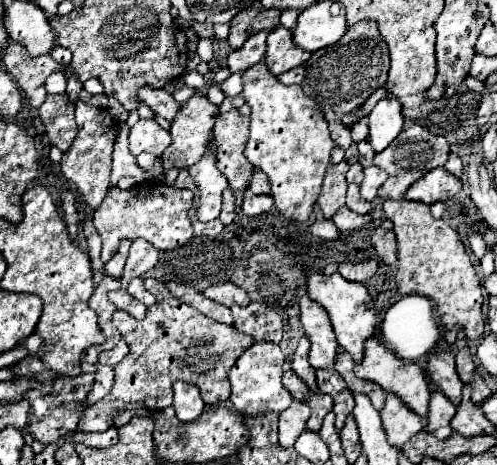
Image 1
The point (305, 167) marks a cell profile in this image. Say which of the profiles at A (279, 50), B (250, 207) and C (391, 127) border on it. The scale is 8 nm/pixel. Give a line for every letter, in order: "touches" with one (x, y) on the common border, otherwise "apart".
A: touches (269, 68)
B: touches (273, 200)
C: apart

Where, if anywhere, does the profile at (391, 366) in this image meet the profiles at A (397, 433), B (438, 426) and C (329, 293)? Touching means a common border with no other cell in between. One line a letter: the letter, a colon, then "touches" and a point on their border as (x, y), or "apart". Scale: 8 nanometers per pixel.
A: touches (406, 404)
B: touches (427, 404)
C: touches (363, 347)

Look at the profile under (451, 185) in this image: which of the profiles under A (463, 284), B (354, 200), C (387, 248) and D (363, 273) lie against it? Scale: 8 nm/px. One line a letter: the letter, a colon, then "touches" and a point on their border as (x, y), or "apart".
A: touches (417, 200)
B: apart
C: apart
D: apart

